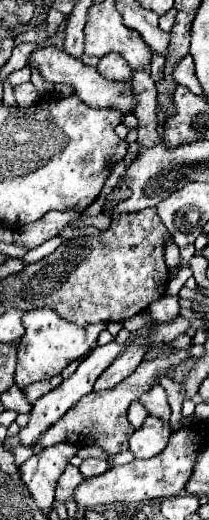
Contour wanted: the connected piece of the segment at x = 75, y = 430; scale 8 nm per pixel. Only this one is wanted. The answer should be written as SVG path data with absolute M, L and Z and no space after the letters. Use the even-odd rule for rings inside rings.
M177 348L171 354L159 354L153 360L141 362L137 366L137 370L127 376L123 382L115 384L109 390L101 390L101 392L89 392L85 394L63 418L59 418L57 426L51 426L47 430L47 434L43 434L43 438L39 440L41 446L53 446L59 442L71 442L75 446L99 446L103 448L107 454L119 454L123 450L127 450L127 438L135 432L135 428L129 424L127 420L127 410L131 402L137 402L141 398L141 394L145 394L147 390L151 390L151 386L159 384L161 376L171 378L173 376L173 368L179 366L181 362L185 362L187 358L191 358L187 348Z

